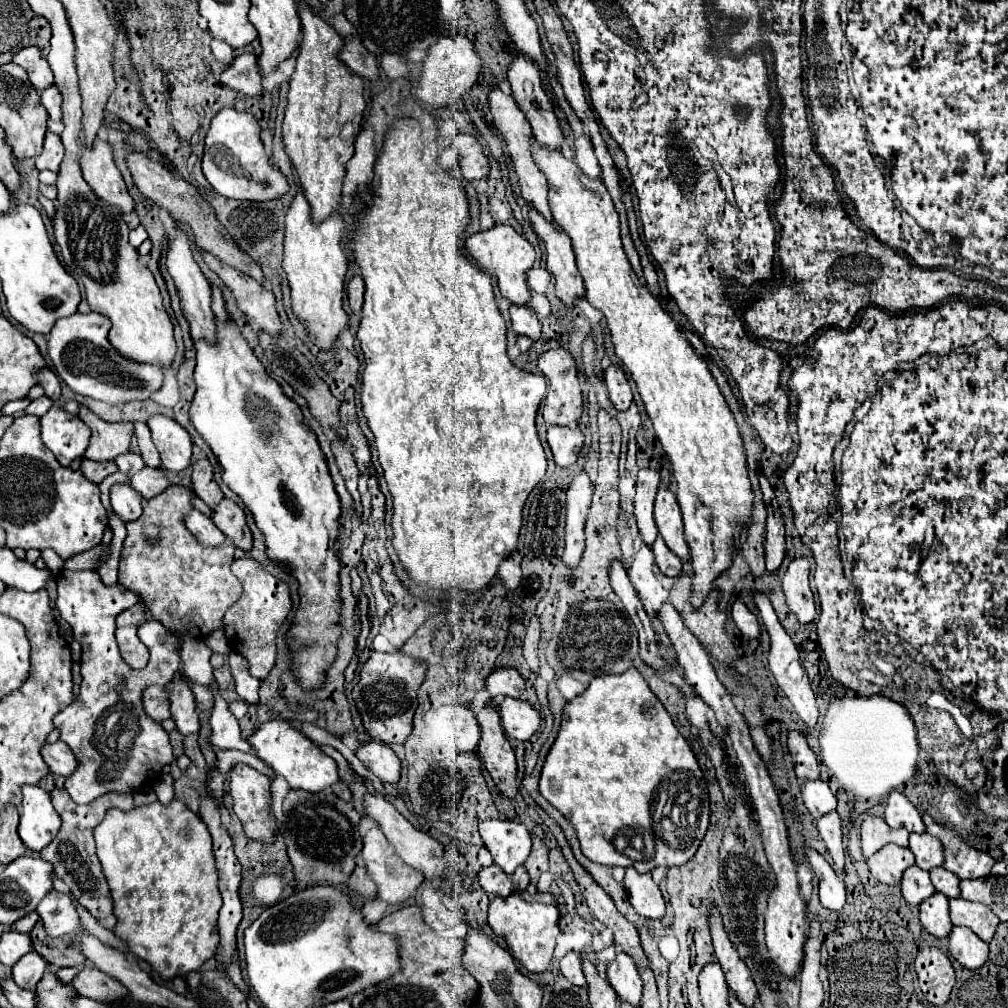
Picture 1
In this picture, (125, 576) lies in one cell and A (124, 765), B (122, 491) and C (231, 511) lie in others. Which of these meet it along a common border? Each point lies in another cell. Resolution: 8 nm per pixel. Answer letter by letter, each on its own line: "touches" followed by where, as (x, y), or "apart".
A: touches (137, 629)
B: touches (140, 515)
C: touches (231, 543)

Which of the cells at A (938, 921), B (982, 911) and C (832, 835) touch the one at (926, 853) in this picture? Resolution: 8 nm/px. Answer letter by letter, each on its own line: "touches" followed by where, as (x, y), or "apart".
A: apart
B: apart
C: apart

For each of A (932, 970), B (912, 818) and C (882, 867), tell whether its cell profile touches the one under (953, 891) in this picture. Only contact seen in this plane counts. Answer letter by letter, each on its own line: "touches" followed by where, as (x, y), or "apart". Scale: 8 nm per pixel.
A: apart
B: apart
C: apart

